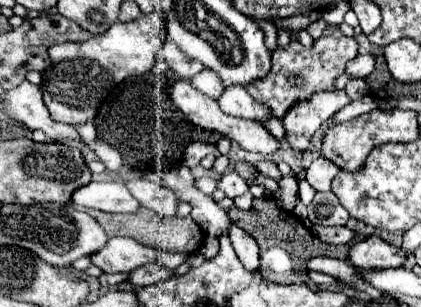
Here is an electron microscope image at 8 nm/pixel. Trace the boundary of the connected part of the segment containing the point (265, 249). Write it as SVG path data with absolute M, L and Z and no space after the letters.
M260 197L254 199L252 209L242 211L238 207L230 207L228 215L232 219L232 223L236 223L240 229L244 229L248 235L252 235L260 247L260 269L258 273L272 281L272 283L304 283L312 289L316 289L316 285L308 279L306 275L306 261L318 255L326 255L326 257L336 257L336 259L348 259L348 245L326 245L322 243L310 229L306 229L302 225L302 221L290 213L284 211L276 205L274 199L270 197Z

